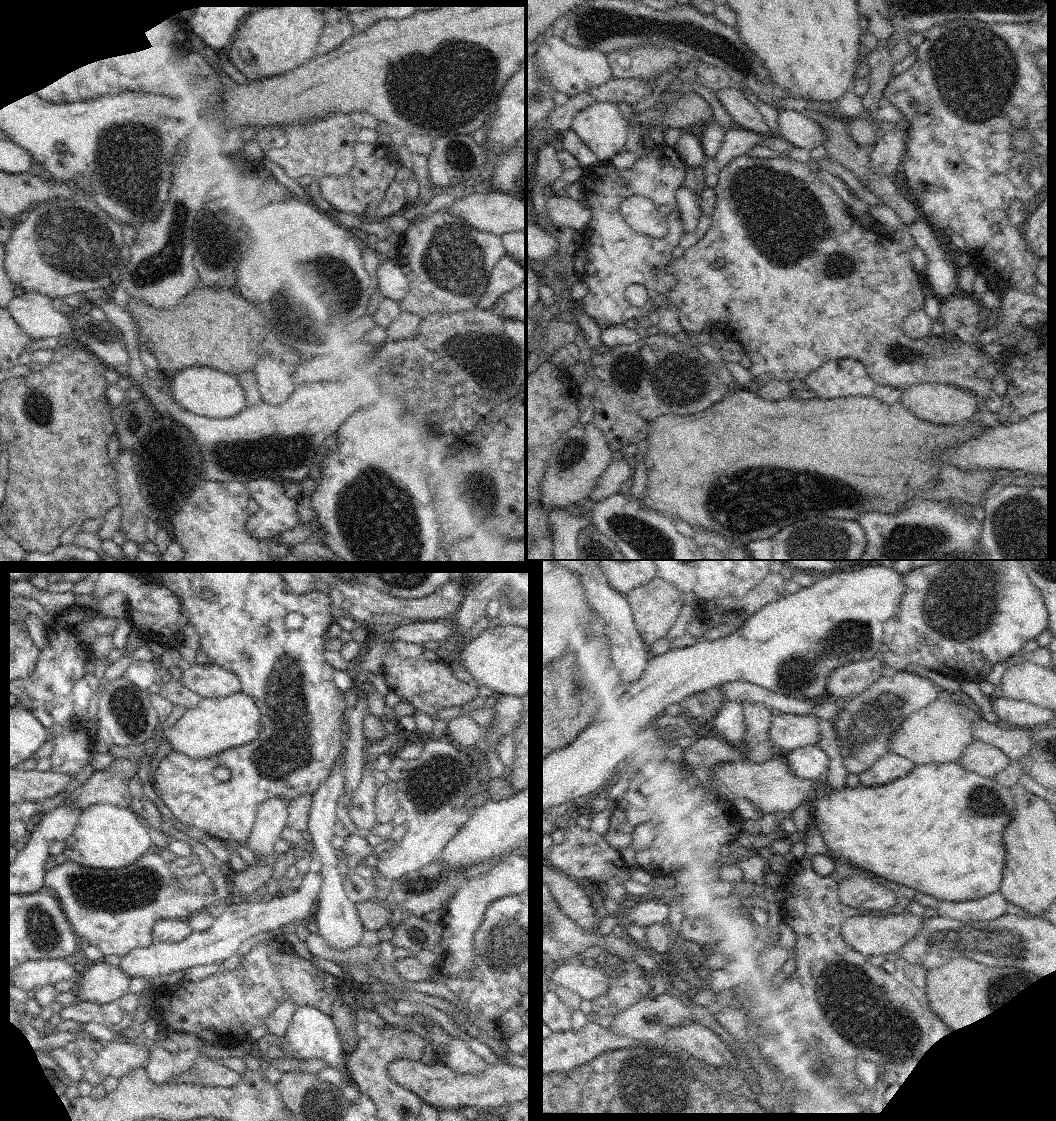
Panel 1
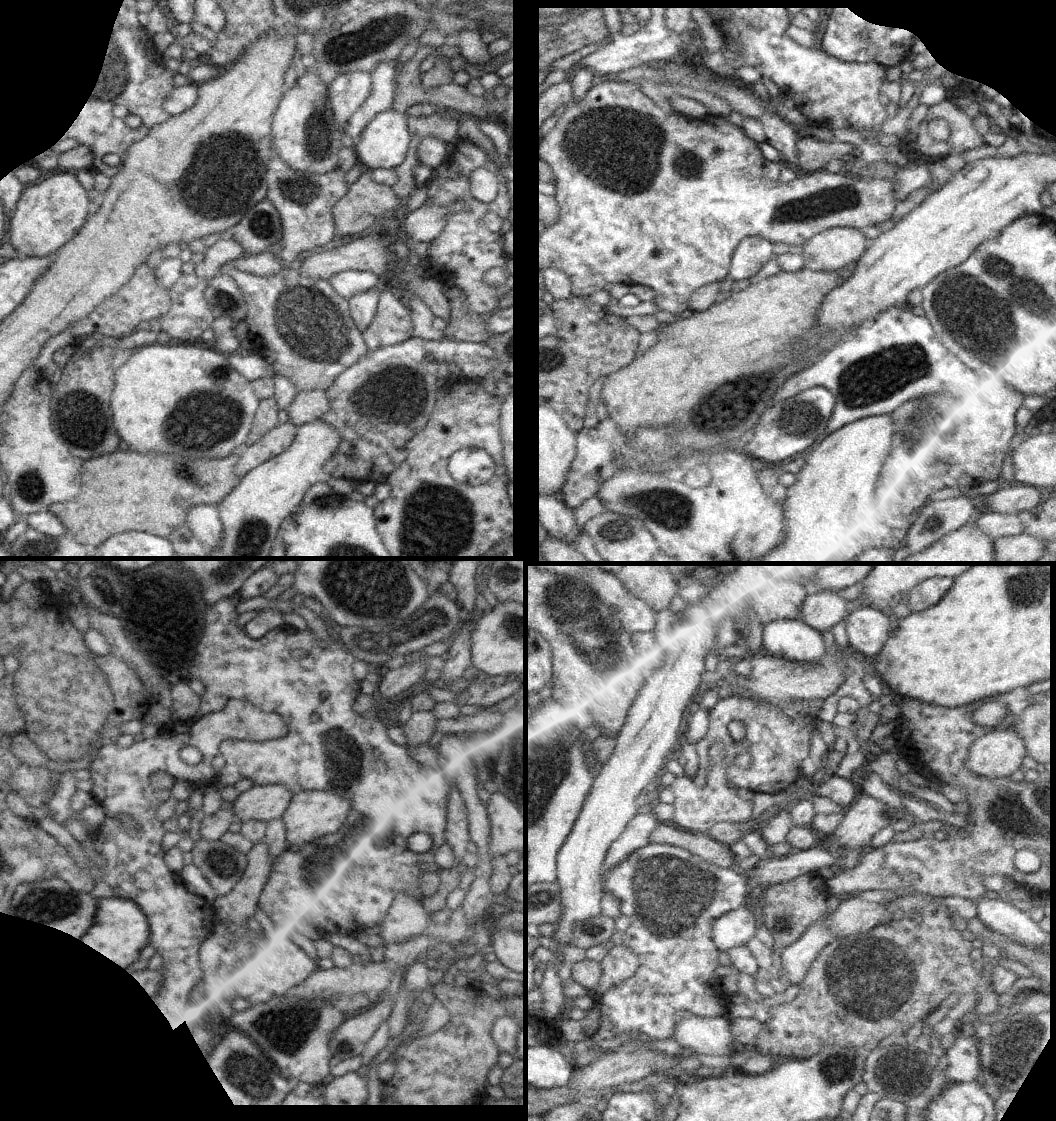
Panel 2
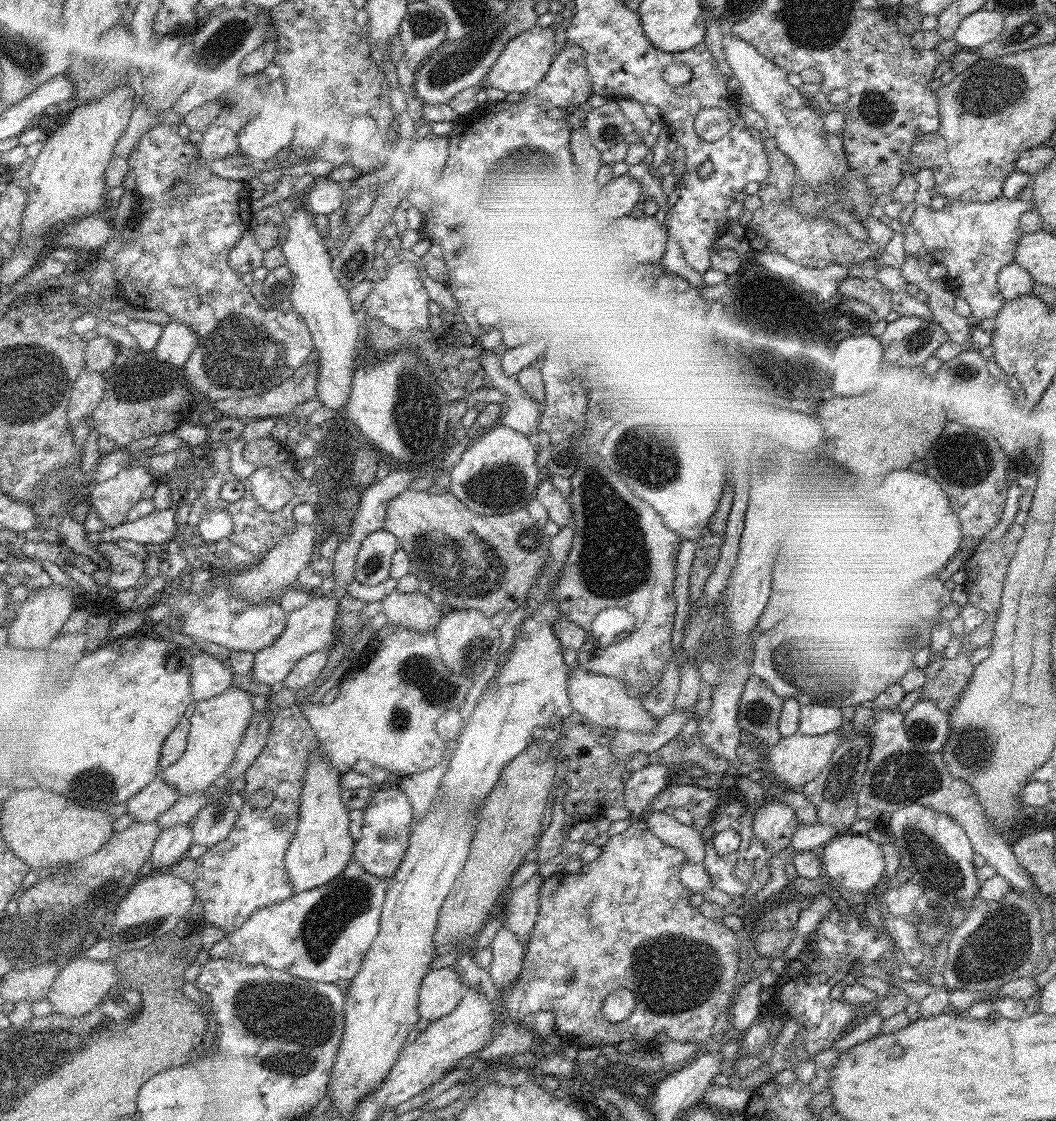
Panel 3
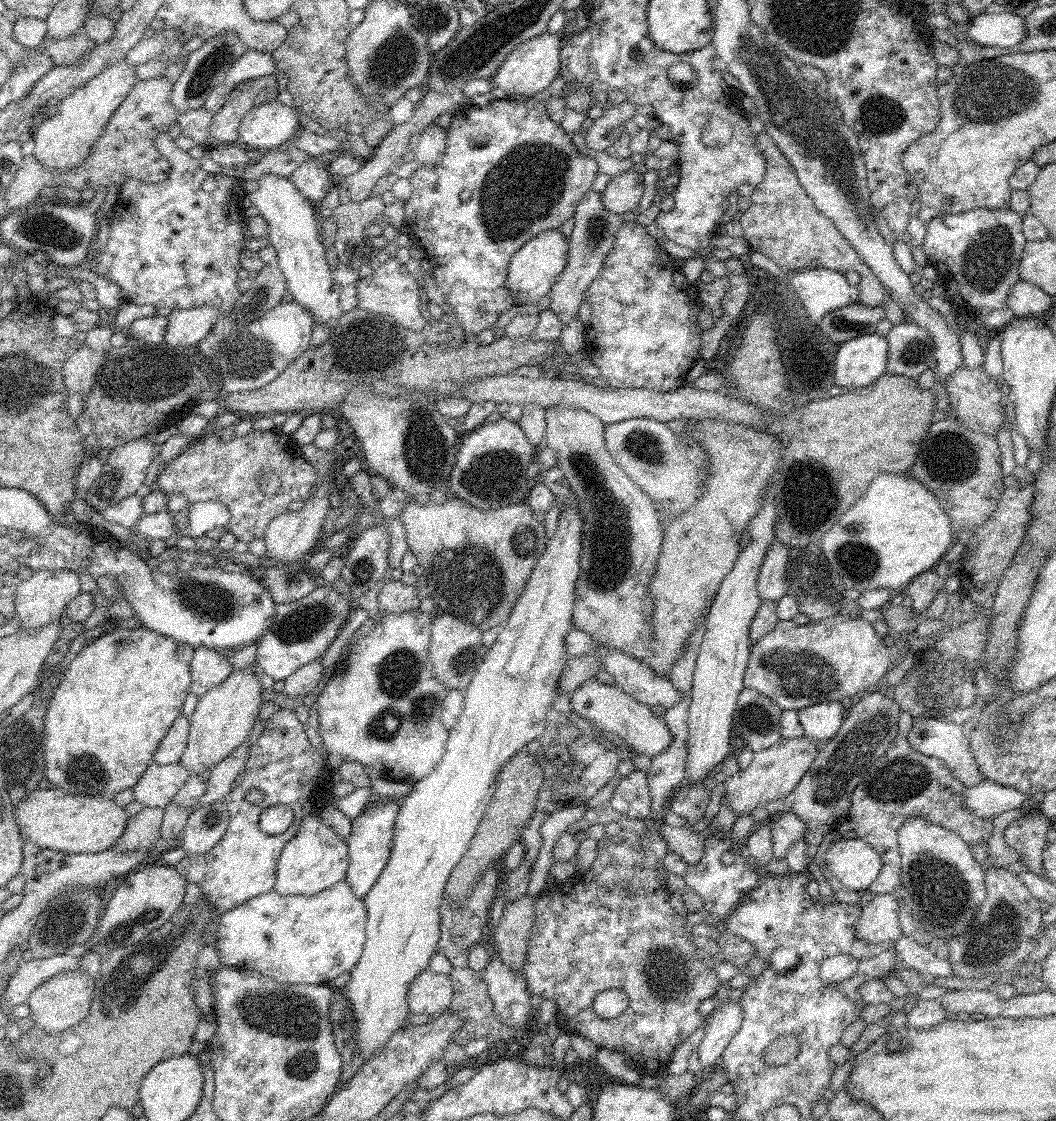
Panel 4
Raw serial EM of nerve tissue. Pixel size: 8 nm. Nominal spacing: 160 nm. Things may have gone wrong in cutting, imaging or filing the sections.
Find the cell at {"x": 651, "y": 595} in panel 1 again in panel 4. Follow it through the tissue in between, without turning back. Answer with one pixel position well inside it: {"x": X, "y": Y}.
{"x": 396, "y": 598}

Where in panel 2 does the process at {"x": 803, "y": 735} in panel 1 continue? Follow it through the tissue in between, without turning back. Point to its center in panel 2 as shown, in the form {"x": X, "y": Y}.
{"x": 822, "y": 611}

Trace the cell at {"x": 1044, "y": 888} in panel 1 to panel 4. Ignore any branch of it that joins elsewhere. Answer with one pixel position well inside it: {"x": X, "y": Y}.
{"x": 72, "y": 824}

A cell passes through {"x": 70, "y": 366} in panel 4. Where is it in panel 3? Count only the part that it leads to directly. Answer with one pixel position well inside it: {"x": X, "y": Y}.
{"x": 89, "y": 392}

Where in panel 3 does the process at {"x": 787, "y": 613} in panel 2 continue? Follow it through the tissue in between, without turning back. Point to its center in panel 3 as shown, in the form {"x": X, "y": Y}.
{"x": 309, "y": 669}

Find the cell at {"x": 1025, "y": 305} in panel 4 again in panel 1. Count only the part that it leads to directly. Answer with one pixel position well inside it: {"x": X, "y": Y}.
{"x": 37, "y": 317}

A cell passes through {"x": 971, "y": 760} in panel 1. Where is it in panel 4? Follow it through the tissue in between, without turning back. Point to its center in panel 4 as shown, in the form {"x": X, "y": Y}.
{"x": 158, "y": 789}

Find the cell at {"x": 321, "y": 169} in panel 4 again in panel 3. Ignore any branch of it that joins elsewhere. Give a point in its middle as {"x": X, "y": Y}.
{"x": 325, "y": 196}

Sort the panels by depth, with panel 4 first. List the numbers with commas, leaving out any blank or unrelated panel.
4, 3, 2, 1

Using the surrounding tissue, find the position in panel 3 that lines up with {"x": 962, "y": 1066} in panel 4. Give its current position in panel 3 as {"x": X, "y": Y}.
{"x": 967, "y": 1068}

